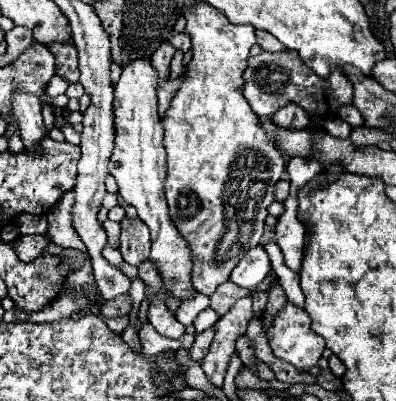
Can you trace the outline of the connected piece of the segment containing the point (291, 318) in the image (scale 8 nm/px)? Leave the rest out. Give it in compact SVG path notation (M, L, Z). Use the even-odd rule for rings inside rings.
M285 304L267 330L269 346L281 360L291 362L297 370L309 370L317 364L325 350L325 340L311 330L311 320L305 310Z

